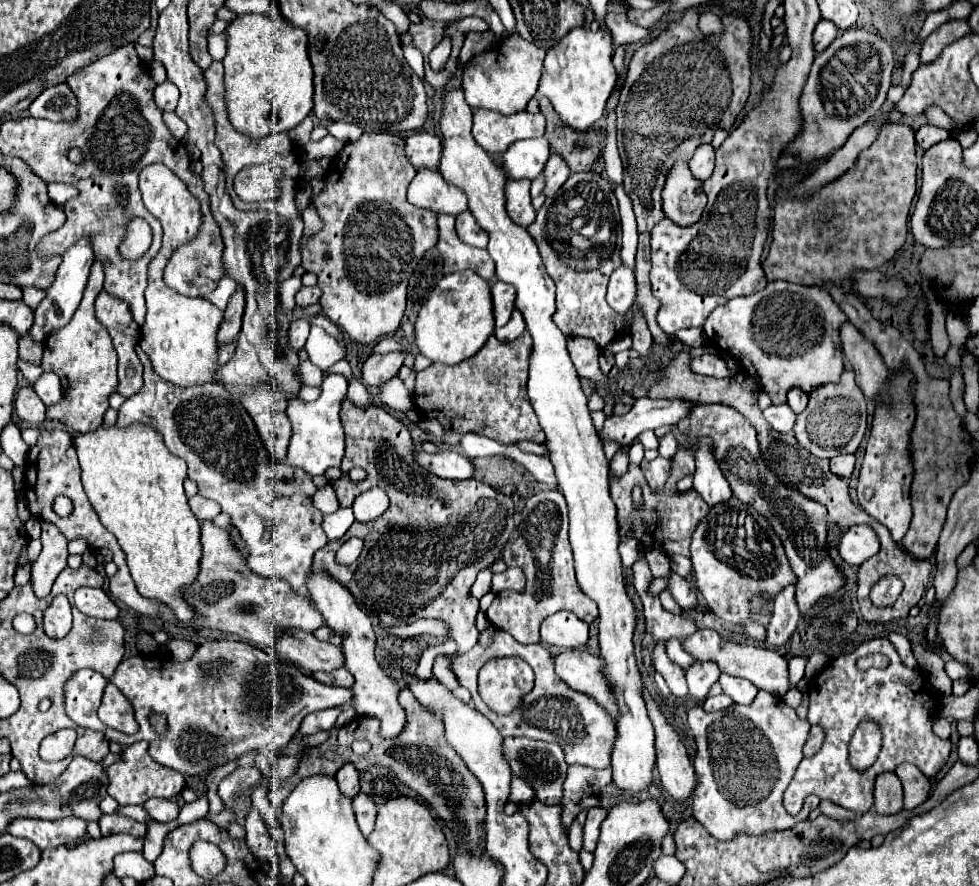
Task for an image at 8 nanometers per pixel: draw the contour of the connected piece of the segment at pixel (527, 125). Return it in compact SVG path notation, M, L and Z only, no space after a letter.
M489 109L473 113L473 137L487 153L503 153L519 139L533 139L545 133L545 117L521 111L515 115L501 115Z

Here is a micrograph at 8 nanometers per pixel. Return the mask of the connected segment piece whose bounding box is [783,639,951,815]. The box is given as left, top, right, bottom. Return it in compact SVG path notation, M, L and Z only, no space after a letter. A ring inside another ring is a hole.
M871 639L871 641L865 641L861 643L853 653L849 655L841 655L837 659L833 659L817 677L825 677L825 681L815 681L813 683L813 689L809 689L809 699L811 699L811 705L809 705L809 723L817 723L821 727L825 727L825 743L821 747L821 751L813 757L813 759L803 759L791 785L787 787L785 791L785 809L789 815L797 815L801 811L801 805L805 801L807 795L815 793L819 799L829 799L833 801L835 805L839 807L845 807L845 809L851 809L855 813L867 813L871 807L873 807L873 785L875 785L875 779L877 775L881 773L887 773L887 771L895 771L895 767L899 763L913 763L915 767L919 767L919 771L925 775L925 777L933 777L949 759L949 753L951 753L951 741L949 739L939 739L935 733L933 733L933 717L935 717L935 703L939 705L939 695L937 695L937 701L931 699L929 693L917 693L913 691L911 683L917 683L921 681L921 687L931 687L931 683L927 681L927 677L917 671L917 669L909 669L903 665L901 657L897 655L895 647L891 645L889 639ZM869 653L883 653L891 659L889 667L887 669L867 669L867 671L859 671L857 669L857 659L861 655L869 655ZM861 721L875 721L881 725L881 733L883 733L883 743L881 743L881 753L877 757L877 761L865 769L865 771L857 771L851 767L849 763L849 741L857 729L857 725Z

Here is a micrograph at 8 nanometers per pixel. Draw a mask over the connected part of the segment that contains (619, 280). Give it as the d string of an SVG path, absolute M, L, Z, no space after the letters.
M617 267L617 271L611 275L611 281L609 281L607 303L615 313L625 317L631 305L635 303L635 295L637 295L637 283L635 283L633 269Z

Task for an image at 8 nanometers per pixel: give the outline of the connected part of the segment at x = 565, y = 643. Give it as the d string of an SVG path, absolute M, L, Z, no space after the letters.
M557 611L541 623L541 643L575 649L589 639L589 625L571 611Z

